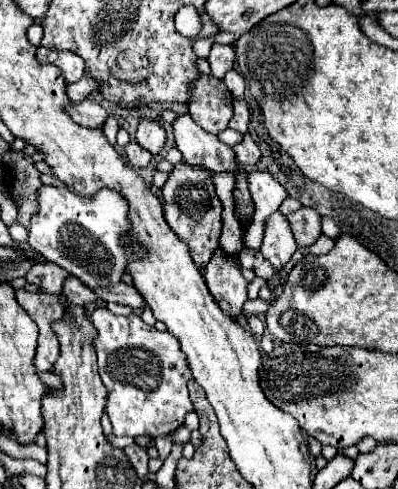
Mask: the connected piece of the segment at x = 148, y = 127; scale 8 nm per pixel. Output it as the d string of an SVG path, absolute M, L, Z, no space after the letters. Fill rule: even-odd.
M141 120L137 134L135 134L135 140L139 146L149 150L151 154L159 154L159 150L165 144L165 130L153 120Z

